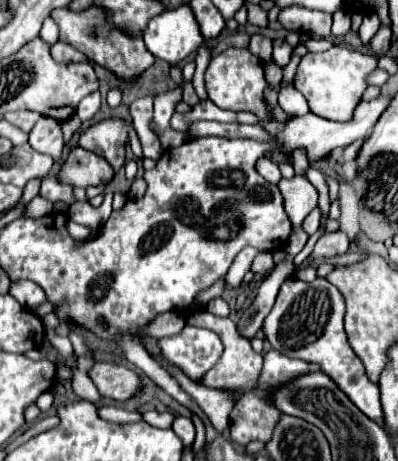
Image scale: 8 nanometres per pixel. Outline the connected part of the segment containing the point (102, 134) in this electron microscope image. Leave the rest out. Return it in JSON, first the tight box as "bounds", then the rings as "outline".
{"bounds":[79,119,144,173],"outline":[[[103,119],[79,133],[79,145],[105,157],[115,173],[125,163],[125,143],[130,143],[137,158],[144,158],[134,128],[123,119]]]}

